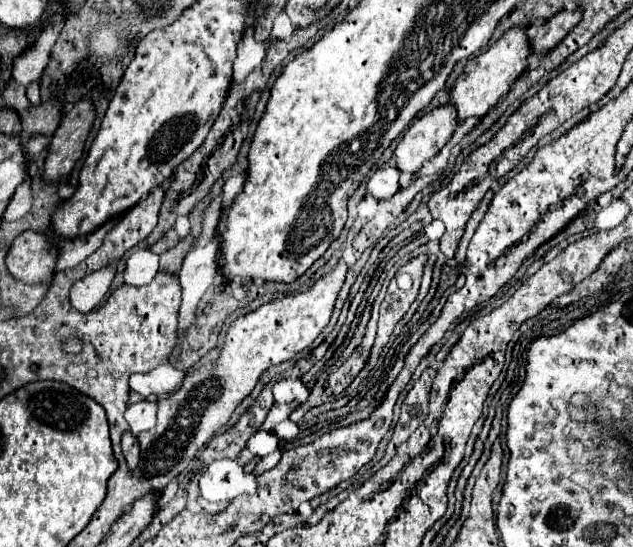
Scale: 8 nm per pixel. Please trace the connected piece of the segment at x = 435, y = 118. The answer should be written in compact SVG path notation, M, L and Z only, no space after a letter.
M446 103L428 111L408 127L398 143L394 151L396 167L400 171L418 171L426 159L434 157L448 143L456 127L458 111L454 105Z

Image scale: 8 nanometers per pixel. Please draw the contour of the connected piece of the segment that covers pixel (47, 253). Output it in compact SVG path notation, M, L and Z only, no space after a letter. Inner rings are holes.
M34 231L18 235L6 255L6 267L12 277L30 285L52 283L56 261L58 249L54 243L46 235Z

